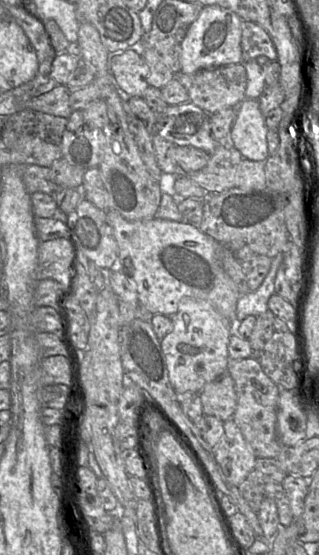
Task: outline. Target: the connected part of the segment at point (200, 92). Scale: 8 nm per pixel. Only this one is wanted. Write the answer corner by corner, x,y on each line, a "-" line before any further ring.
243,63
213,67
192,74
178,73
176,78
187,90
190,102
208,114
227,108
238,108
245,98
247,73

